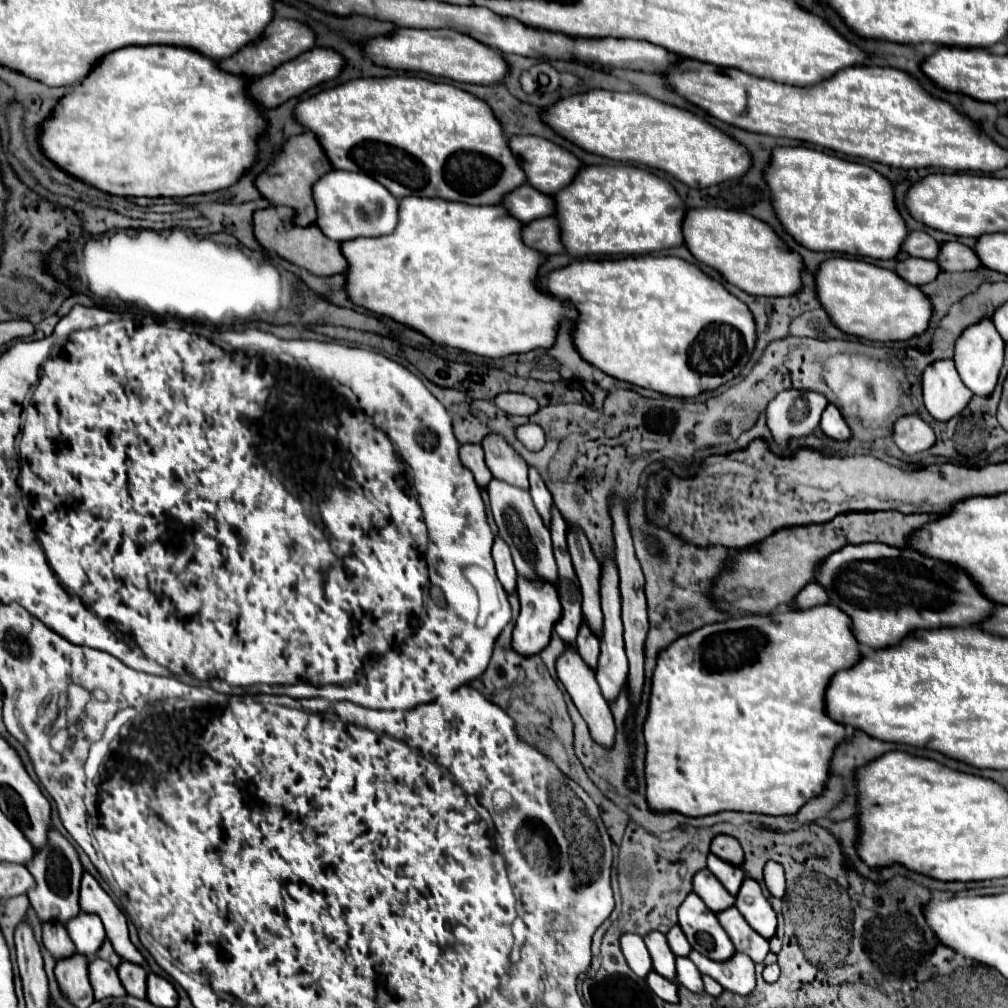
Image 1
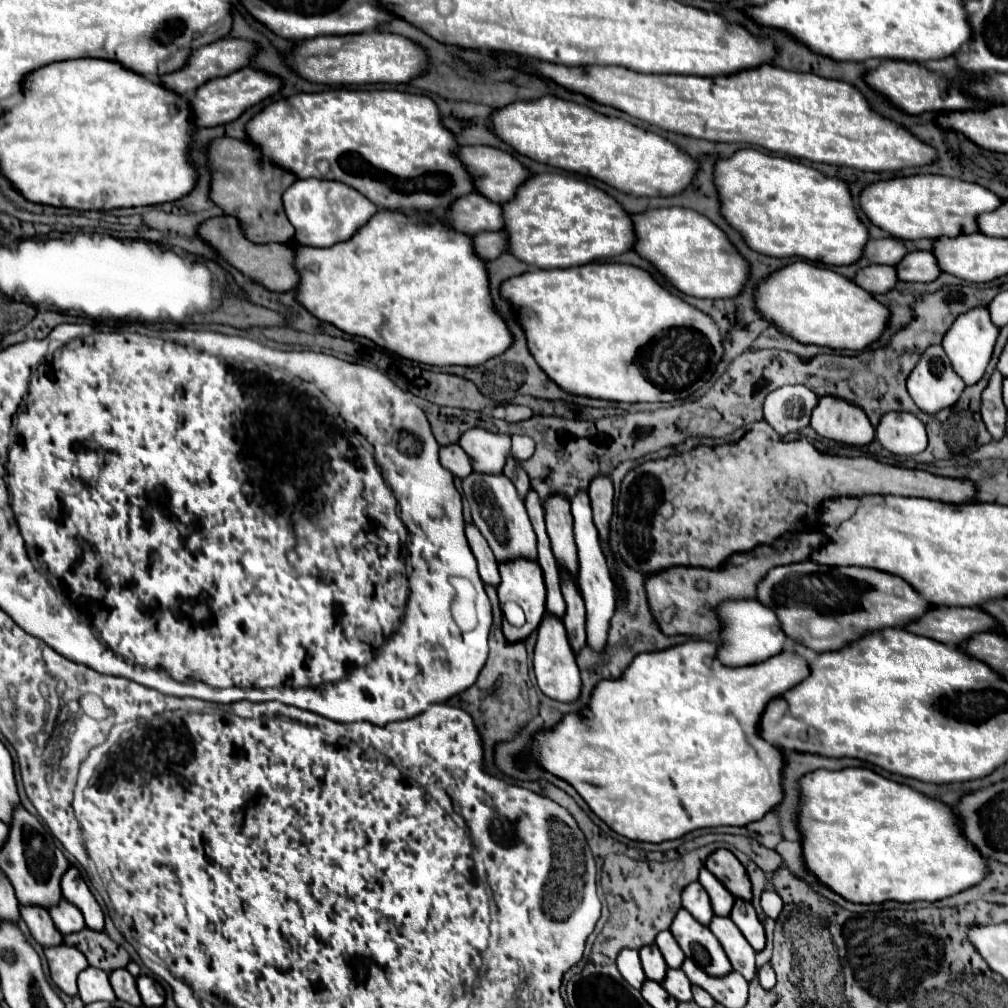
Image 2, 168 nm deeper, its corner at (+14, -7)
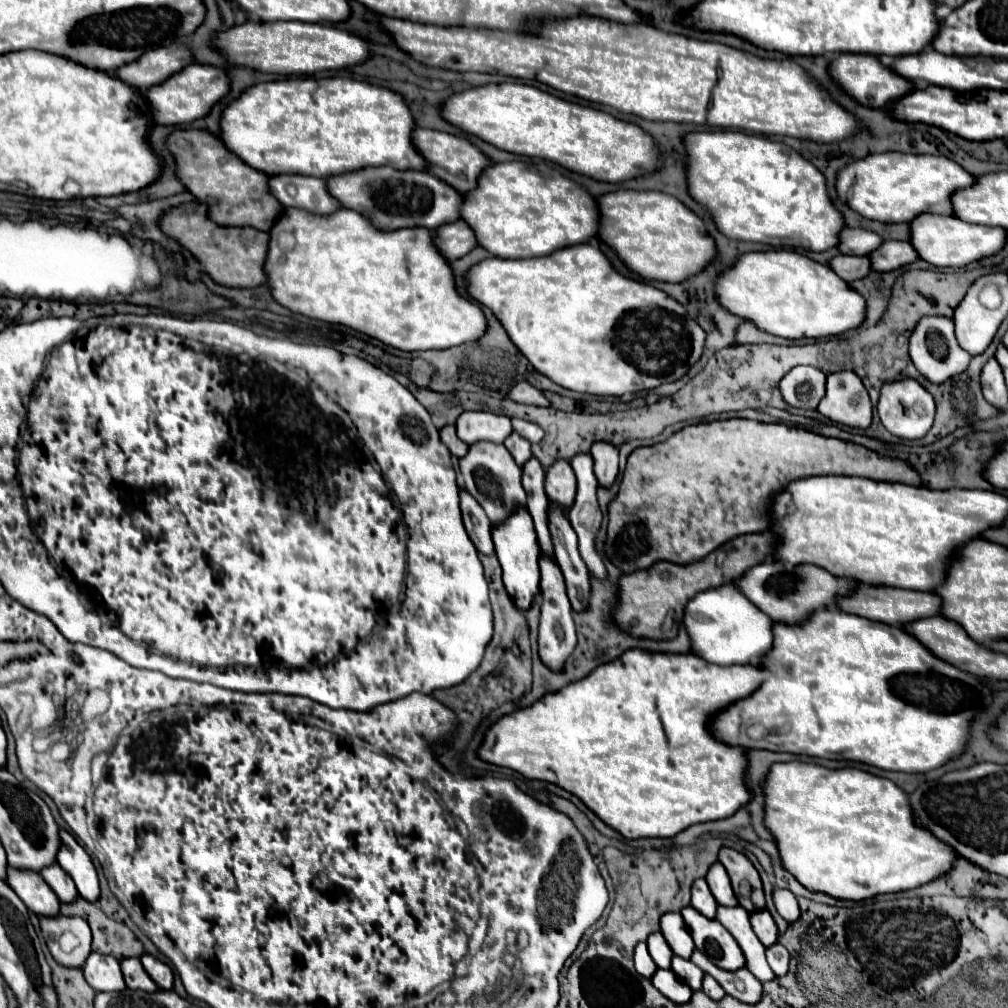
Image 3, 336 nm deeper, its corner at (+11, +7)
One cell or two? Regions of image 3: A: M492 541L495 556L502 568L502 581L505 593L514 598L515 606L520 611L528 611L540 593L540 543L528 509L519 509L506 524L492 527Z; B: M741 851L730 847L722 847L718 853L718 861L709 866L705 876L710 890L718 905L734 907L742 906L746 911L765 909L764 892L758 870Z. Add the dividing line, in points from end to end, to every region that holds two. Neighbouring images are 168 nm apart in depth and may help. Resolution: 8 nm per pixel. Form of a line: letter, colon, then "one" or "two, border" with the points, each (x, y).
A: one
B: two, border (718, 861), (723, 865), (727, 873), (738, 904)

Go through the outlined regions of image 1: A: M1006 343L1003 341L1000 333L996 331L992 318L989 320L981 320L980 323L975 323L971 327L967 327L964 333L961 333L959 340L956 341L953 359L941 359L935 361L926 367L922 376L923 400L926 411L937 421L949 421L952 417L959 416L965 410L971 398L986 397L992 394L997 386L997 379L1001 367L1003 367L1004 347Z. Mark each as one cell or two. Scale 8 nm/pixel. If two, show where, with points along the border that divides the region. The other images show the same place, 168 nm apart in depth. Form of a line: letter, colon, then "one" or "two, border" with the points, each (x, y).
A: two, border (953, 359), (952, 361), (960, 380), (972, 392), (973, 396)

